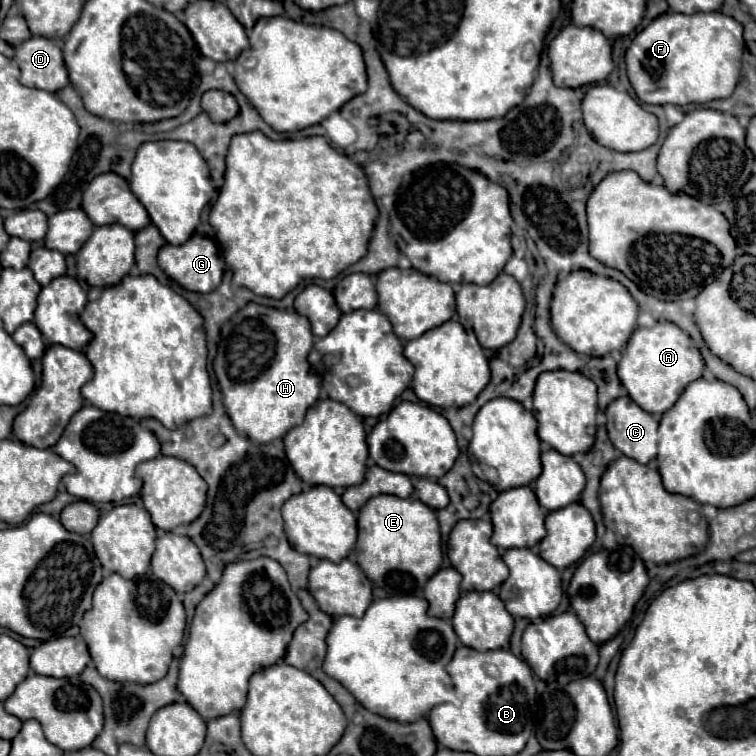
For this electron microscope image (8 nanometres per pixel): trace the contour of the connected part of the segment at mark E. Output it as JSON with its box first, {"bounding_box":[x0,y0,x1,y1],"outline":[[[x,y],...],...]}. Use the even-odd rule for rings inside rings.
{"bounding_box":[354,497,442,597],"outline":[[[372,497],[358,515],[358,543],[354,555],[366,577],[386,593],[420,597],[426,581],[442,565],[442,537],[434,509],[414,497]]]}

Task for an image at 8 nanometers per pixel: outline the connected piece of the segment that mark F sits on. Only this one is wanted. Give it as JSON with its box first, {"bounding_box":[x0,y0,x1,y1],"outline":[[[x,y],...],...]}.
{"bounding_box":[626,11,744,105],"outline":[[[668,11],[642,29],[626,51],[628,79],[644,103],[688,105],[724,99],[734,93],[744,53],[742,25],[720,13],[682,15]]]}

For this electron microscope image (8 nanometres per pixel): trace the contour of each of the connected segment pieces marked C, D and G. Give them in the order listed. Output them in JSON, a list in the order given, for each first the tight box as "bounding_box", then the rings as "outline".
[{"bounding_box":[606,397,658,463],"outline":[[[618,397],[608,405],[606,417],[608,437],[616,449],[638,463],[656,459],[658,421],[650,413],[640,409],[630,397]]]},{"bounding_box":[14,37,68,93],"outline":[[[32,37],[16,47],[14,61],[22,75],[20,83],[26,87],[56,93],[68,85],[68,69],[62,59],[62,49],[56,41],[46,37]]]},{"bounding_box":[158,235,224,293],"outline":[[[192,235],[186,243],[182,243],[178,247],[166,243],[160,249],[160,253],[158,253],[158,265],[178,285],[182,285],[188,291],[196,291],[196,293],[210,293],[210,291],[214,291],[220,285],[222,273],[224,273],[222,251],[218,249],[218,245],[212,239],[208,239],[204,235]]]}]

